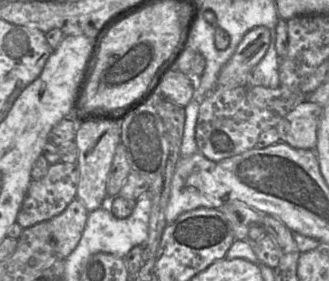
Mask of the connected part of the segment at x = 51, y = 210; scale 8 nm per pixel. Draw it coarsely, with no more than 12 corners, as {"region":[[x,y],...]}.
{"region":[[76,163],[31,180],[16,221],[48,222],[76,197]]}

